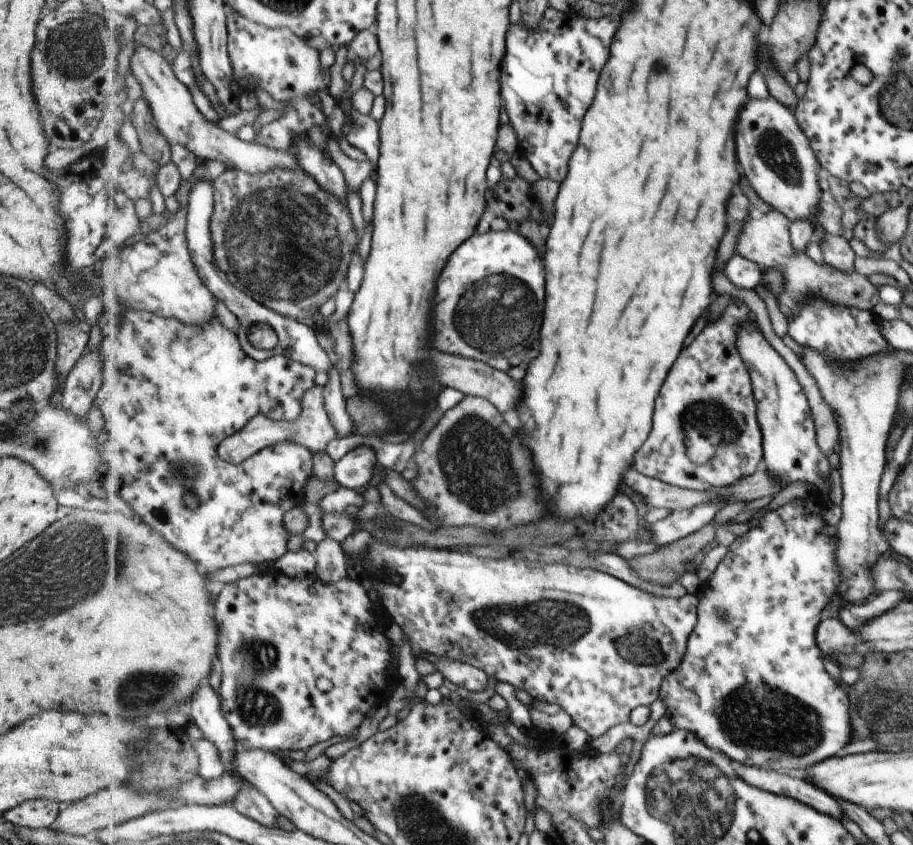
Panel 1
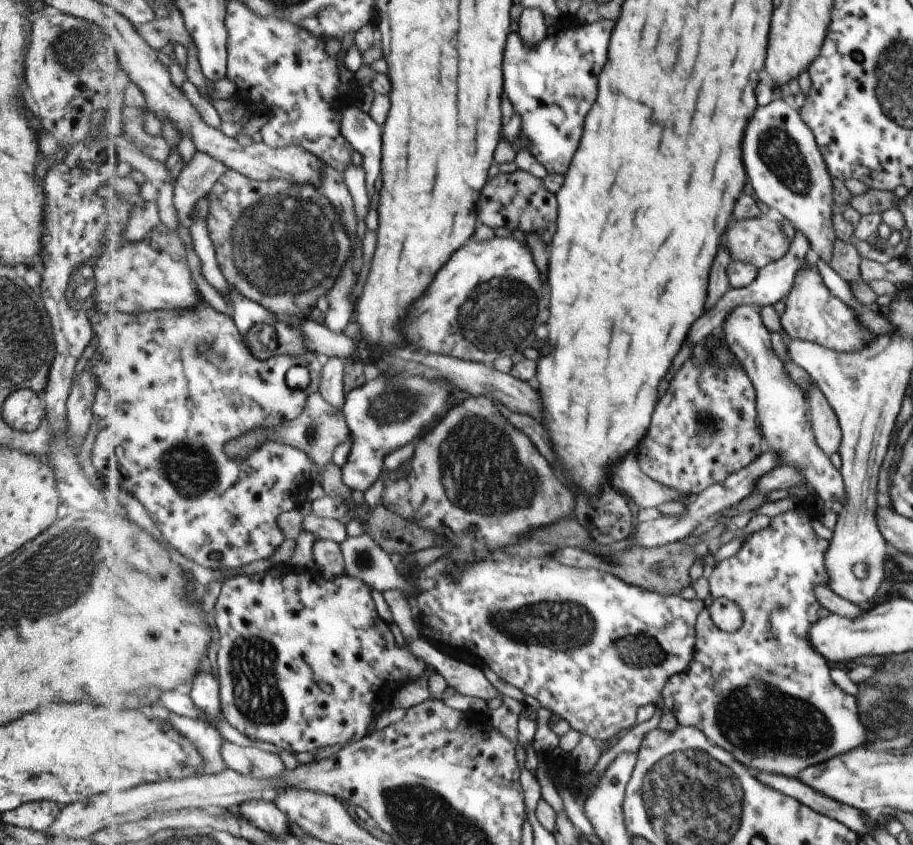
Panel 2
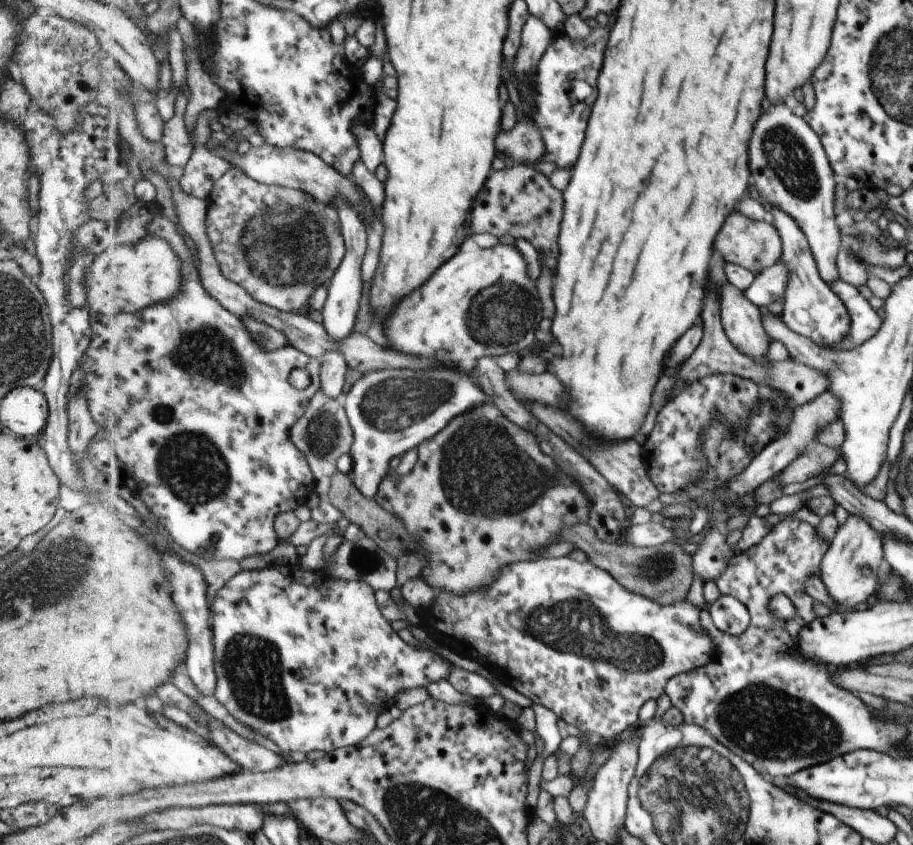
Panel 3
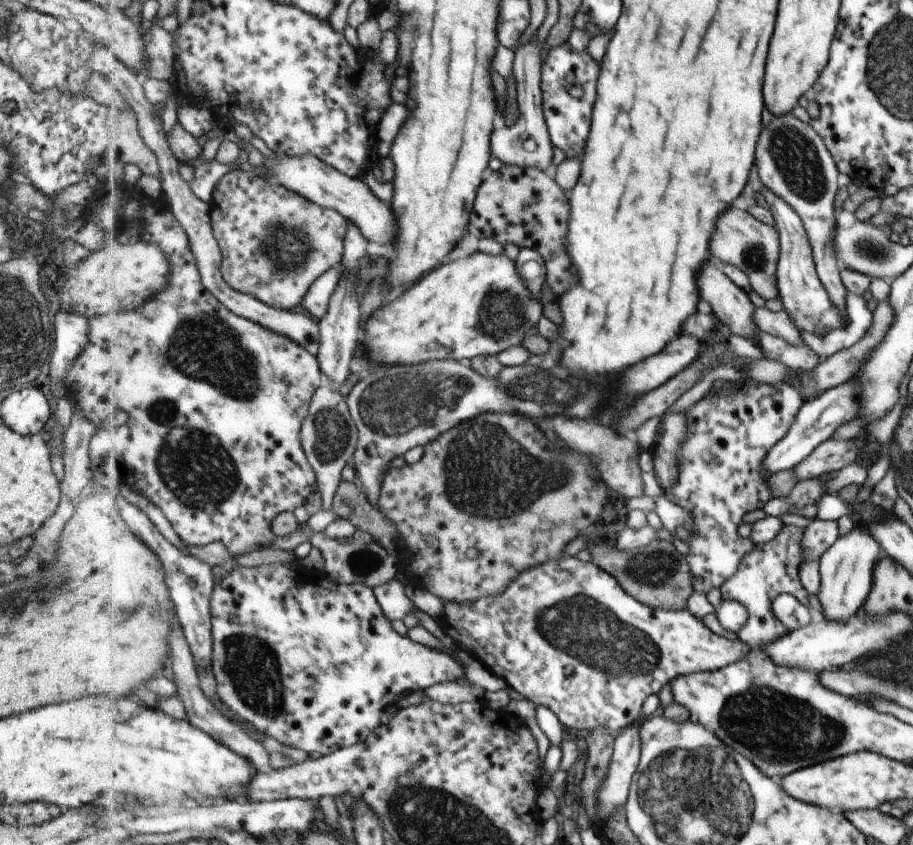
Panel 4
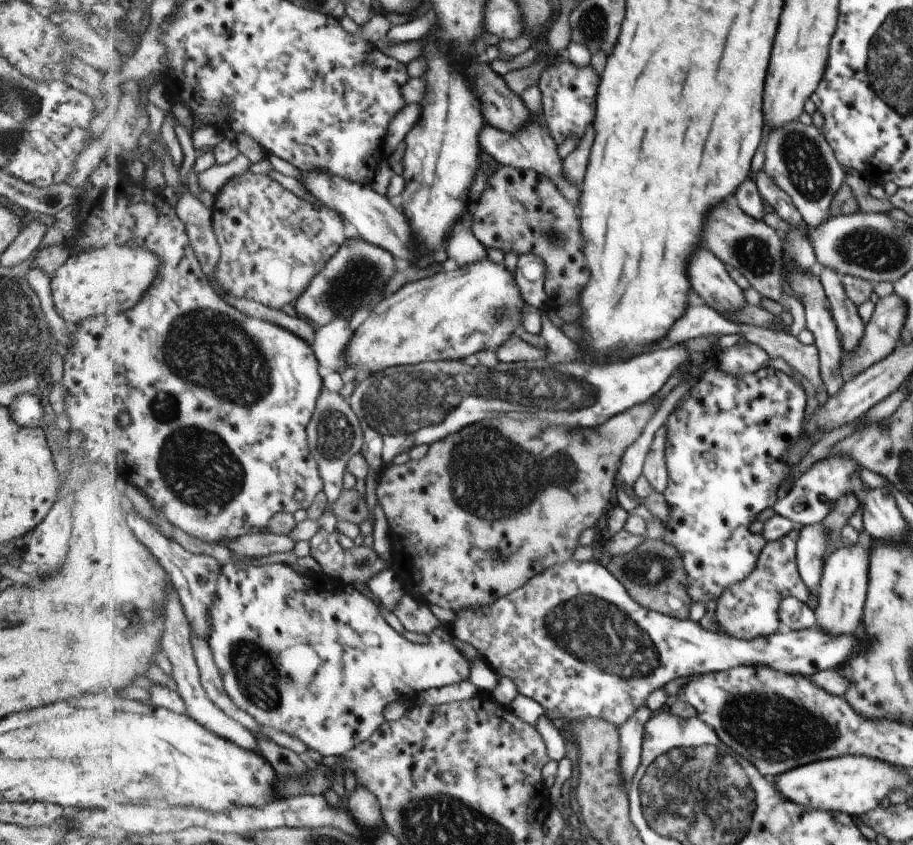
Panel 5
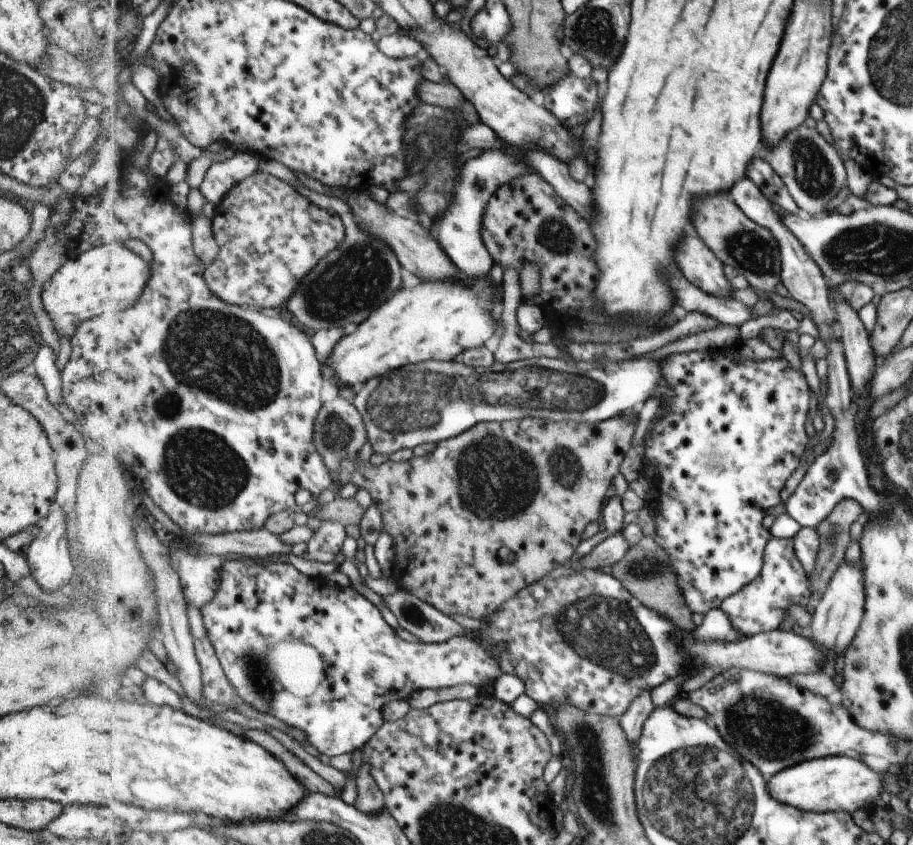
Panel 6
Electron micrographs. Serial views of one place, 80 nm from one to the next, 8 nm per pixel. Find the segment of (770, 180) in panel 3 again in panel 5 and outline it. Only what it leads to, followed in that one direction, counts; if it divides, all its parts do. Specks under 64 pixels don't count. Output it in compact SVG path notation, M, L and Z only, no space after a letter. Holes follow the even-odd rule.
M791 121L769 131L765 145L765 169L775 184L787 193L805 224L819 227L829 220L829 202L843 182L843 168L838 163L833 149L825 142L813 125ZM817 267L816 272L839 334L842 352L850 353L858 347L865 324L859 319L855 304L846 295L841 276L825 267Z

